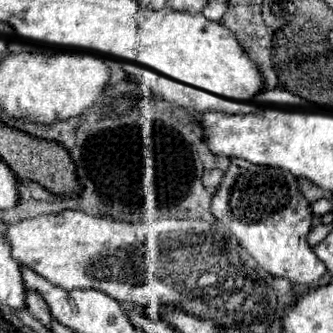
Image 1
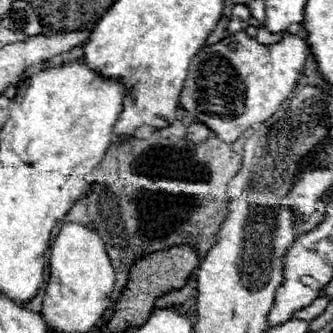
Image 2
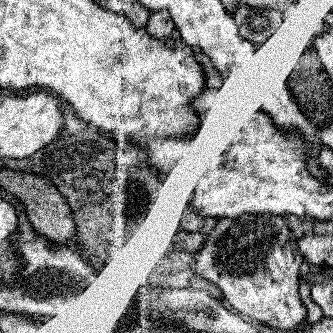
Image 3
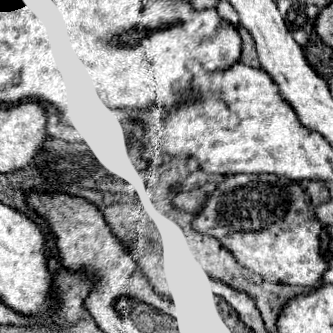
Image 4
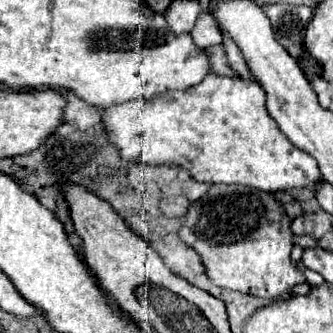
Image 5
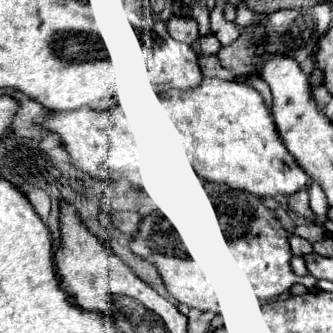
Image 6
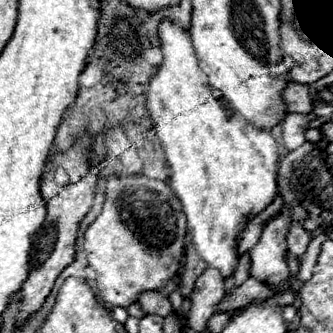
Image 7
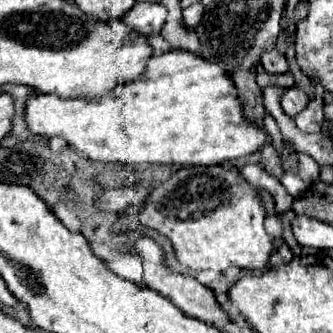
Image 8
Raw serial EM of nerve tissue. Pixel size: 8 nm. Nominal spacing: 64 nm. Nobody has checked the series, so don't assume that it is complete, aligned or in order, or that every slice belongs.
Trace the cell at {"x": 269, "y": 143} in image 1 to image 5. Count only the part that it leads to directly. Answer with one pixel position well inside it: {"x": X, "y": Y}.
{"x": 222, "y": 133}

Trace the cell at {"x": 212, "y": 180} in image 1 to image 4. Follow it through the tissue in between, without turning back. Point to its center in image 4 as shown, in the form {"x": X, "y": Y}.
{"x": 192, "y": 201}

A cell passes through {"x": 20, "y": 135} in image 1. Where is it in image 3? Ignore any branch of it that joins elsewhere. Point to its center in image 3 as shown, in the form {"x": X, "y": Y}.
{"x": 48, "y": 212}

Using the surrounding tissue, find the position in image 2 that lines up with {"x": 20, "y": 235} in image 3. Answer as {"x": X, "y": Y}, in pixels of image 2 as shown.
{"x": 197, "y": 289}

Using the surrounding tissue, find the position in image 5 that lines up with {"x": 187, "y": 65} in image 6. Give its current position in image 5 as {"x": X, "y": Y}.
{"x": 186, "y": 57}

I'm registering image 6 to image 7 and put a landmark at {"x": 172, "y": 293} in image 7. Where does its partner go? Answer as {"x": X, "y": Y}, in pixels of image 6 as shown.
{"x": 289, "y": 227}

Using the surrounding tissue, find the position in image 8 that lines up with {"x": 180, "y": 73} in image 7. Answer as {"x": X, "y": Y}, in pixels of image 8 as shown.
{"x": 87, "y": 121}

